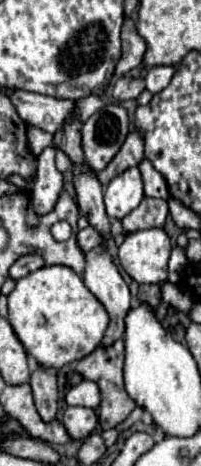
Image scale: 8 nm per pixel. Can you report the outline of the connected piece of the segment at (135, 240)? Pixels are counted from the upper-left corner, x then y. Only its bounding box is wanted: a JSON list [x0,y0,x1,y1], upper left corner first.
[119,230,171,284]

